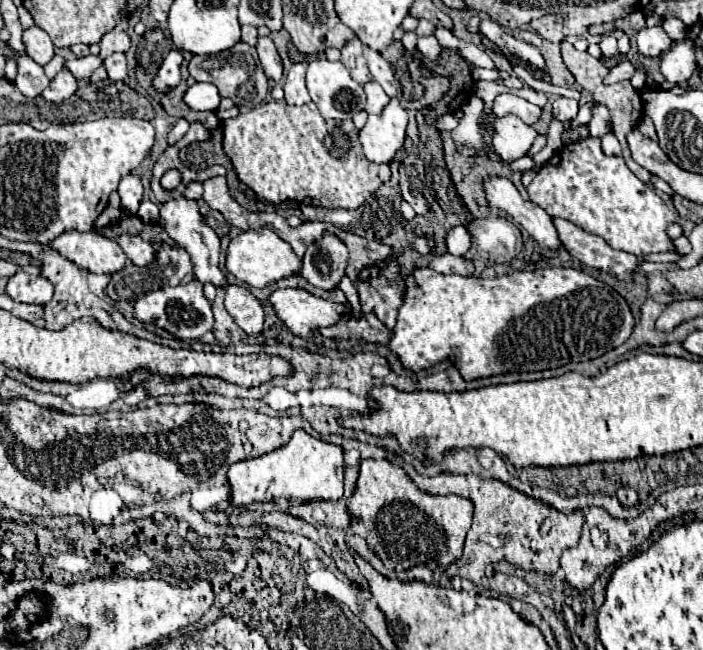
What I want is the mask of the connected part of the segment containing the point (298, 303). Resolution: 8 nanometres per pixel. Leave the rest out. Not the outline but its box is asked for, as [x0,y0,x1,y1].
[270,289,348,337]

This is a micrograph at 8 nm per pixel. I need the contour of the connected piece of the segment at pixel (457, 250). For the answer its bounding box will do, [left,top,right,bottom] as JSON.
[446,227,470,255]

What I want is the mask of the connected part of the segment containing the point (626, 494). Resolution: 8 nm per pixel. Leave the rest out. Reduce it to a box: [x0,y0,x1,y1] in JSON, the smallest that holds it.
[616,487,638,509]

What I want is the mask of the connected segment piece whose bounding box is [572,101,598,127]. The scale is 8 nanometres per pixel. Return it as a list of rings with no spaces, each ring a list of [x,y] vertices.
[[[592,101],[592,103],[582,105],[582,107],[580,107],[580,111],[578,111],[578,117],[572,121],[572,125],[574,125],[574,127],[588,125],[588,123],[590,123],[590,119],[592,119],[592,109],[594,109],[594,105],[598,105],[598,103],[596,103],[596,101]]]

